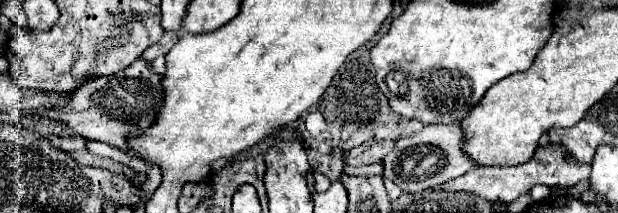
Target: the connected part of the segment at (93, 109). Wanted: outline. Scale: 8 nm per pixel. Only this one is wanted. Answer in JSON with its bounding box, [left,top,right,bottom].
[46,60,162,152]

